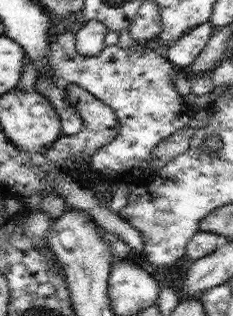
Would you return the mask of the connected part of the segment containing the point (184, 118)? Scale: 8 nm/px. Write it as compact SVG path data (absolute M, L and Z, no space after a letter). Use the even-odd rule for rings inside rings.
M209 21L179 36L175 44L169 46L165 52L156 46L137 49L137 43L131 43L131 47L125 49L116 44L105 46L95 57L83 57L77 51L75 33L69 31L59 34L53 38L47 57L52 77L45 78L45 73L38 73L39 79L35 89L51 101L58 111L66 135L75 134L81 129L79 109L67 100L67 87L83 87L103 103L109 104L119 118L120 131L111 143L103 145L95 152L91 167L115 187L134 186L144 181L155 147L193 123L192 108L177 91L177 86L172 83L172 76L177 72L176 69L192 65L214 31L214 26Z

